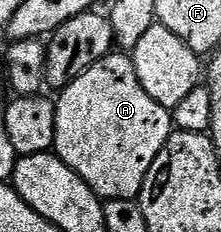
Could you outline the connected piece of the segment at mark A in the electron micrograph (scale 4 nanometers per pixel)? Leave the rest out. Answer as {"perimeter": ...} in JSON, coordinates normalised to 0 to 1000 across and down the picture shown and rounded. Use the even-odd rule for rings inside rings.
{"perimeter":[[[570,228],[475,237],[434,280],[416,280],[362,332],[321,341],[308,371],[276,379],[258,414],[253,591],[240,664],[271,672],[376,780],[466,862],[620,858],[706,659],[742,642],[778,560],[774,466],[724,453],[652,401],[633,332],[606,310],[606,259]]]}

